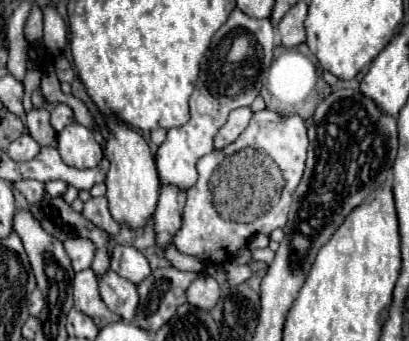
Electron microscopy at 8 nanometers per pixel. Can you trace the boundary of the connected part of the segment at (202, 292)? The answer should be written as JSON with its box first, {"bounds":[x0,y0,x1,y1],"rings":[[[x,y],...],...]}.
{"bounds":[187,277,219,309],"rings":[[[199,277],[187,289],[187,301],[199,309],[213,309],[219,301],[219,285],[213,277]]]}

